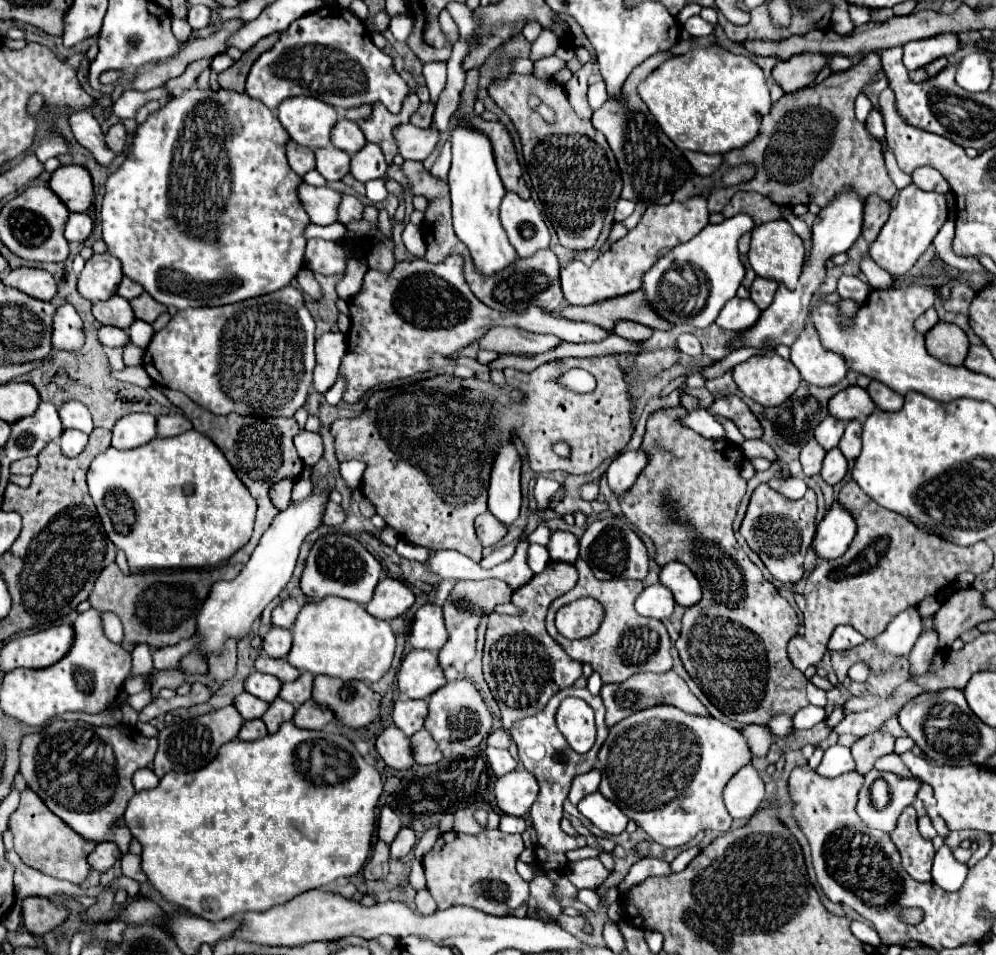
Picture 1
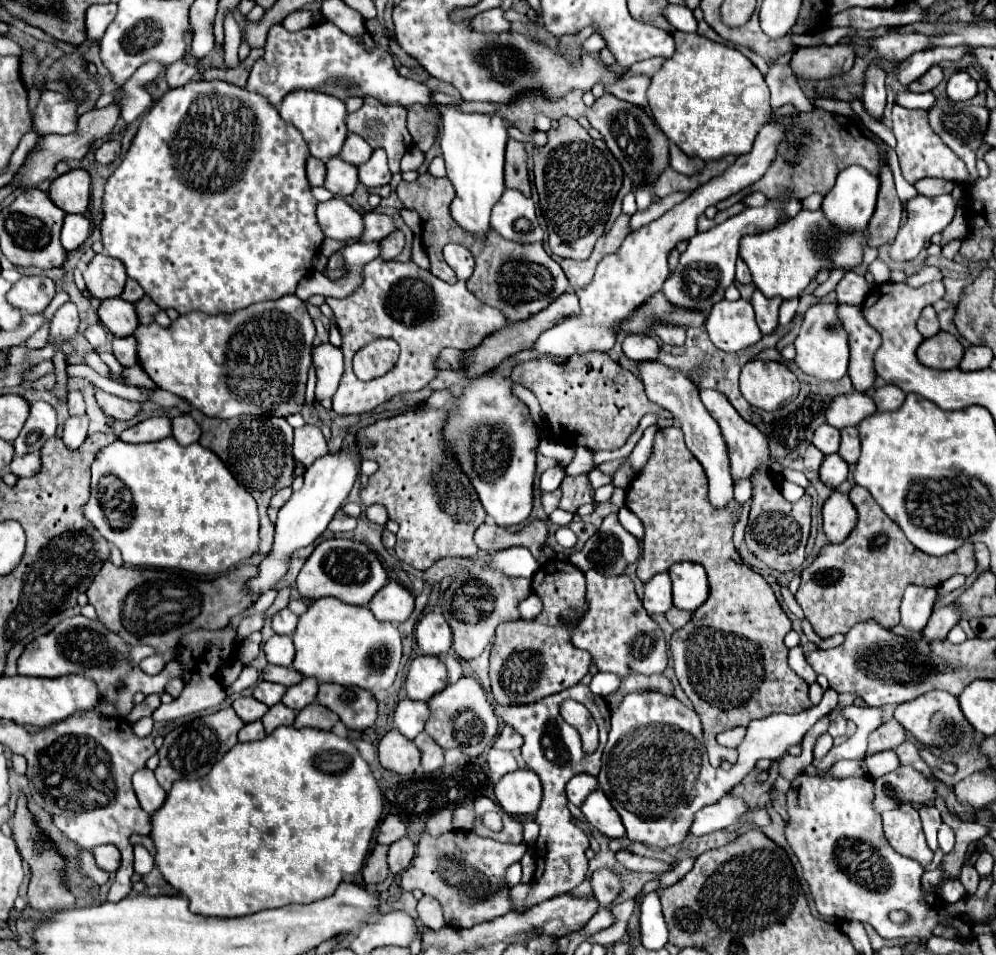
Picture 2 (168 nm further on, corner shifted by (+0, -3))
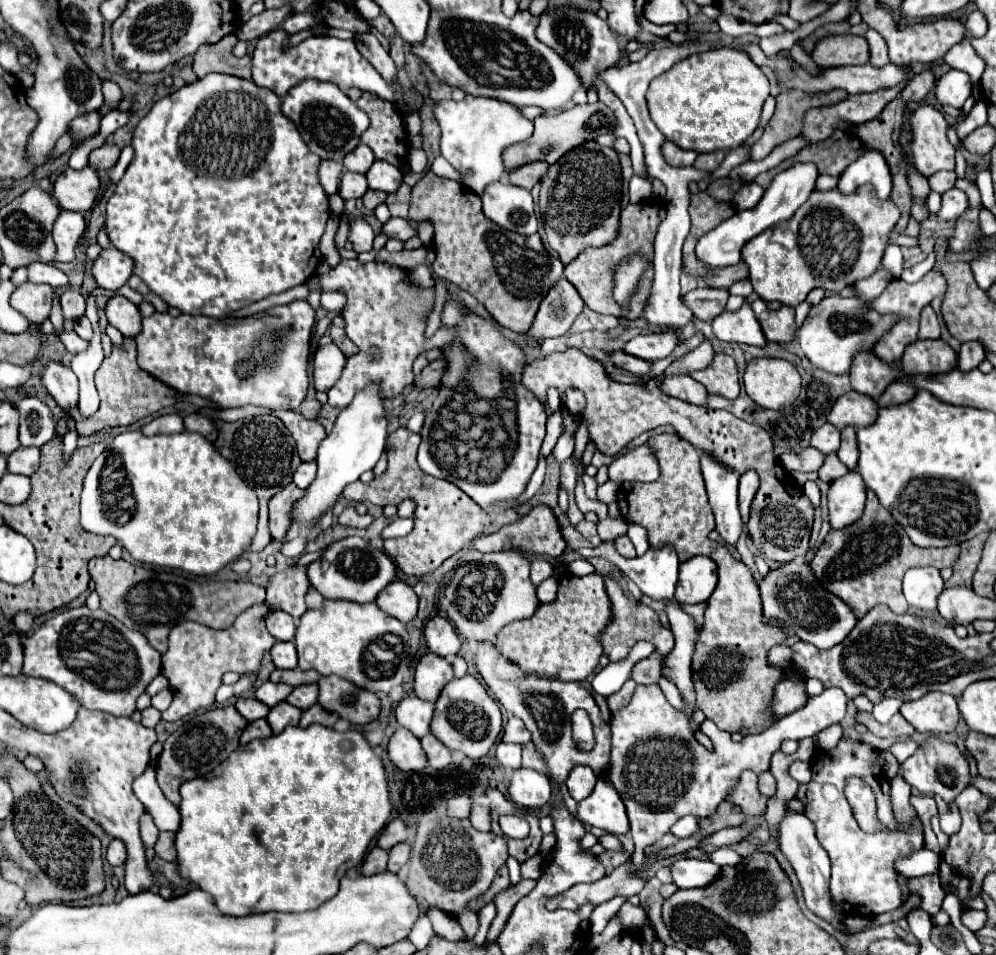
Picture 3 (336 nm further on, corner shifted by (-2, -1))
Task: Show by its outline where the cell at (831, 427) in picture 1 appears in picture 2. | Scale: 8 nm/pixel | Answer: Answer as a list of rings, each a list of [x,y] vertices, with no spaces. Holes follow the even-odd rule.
[[[823,423],[819,429],[815,429],[815,435],[813,435],[813,445],[825,453],[825,455],[831,455],[831,453],[837,453],[839,449],[839,429]]]

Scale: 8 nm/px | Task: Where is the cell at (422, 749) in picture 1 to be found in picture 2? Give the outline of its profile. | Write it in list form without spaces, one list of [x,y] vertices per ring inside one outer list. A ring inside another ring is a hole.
[[[421,733],[419,737],[415,737],[415,745],[421,751],[421,765],[425,771],[437,771],[443,765],[443,749],[427,735]]]

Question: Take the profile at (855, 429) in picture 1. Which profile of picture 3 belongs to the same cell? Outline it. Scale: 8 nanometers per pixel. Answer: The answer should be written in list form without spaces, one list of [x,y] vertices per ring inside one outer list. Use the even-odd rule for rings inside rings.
[[[853,427],[841,429],[841,447],[839,447],[837,455],[849,469],[857,467],[859,447],[857,447],[857,437],[855,437],[855,429]]]

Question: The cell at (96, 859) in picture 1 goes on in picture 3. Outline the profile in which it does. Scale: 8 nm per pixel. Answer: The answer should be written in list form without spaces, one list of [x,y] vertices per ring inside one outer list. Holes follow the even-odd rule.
[[[113,839],[111,843],[109,843],[109,847],[107,847],[107,861],[111,863],[111,865],[123,865],[125,863],[125,845],[119,841],[119,839]]]

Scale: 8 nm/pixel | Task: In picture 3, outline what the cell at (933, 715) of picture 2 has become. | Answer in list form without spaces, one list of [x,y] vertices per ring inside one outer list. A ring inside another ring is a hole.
[[[937,691],[903,703],[899,713],[921,733],[953,733],[961,719],[955,697]]]

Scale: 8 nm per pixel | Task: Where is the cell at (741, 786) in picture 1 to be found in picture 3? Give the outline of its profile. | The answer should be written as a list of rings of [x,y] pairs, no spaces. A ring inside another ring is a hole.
[[[687,815],[687,817],[681,817],[681,821],[677,821],[671,829],[673,835],[677,837],[691,837],[697,829],[699,829],[699,817],[693,817],[693,815]]]

